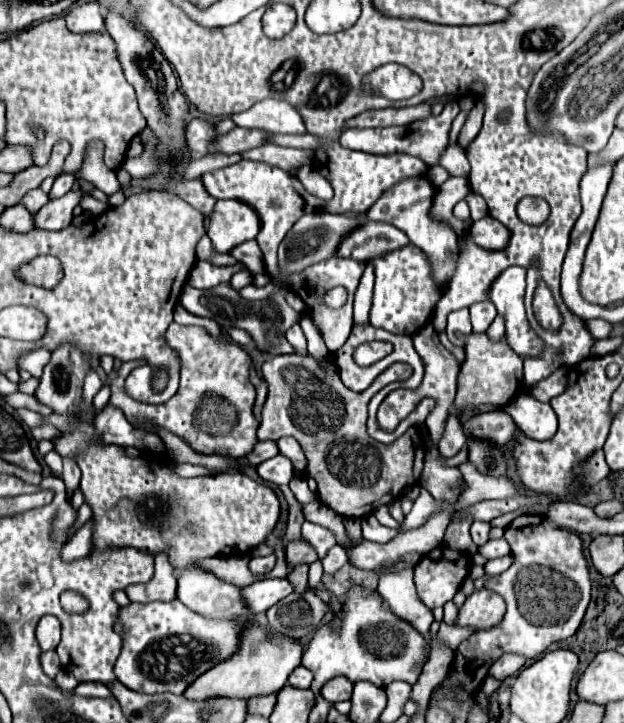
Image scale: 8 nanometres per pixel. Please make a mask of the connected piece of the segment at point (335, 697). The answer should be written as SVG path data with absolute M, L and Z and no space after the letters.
M335 677L335 679L329 679L323 689L321 689L321 695L329 701L329 703L337 703L337 701L349 701L351 699L351 693L353 693L353 683L345 677Z

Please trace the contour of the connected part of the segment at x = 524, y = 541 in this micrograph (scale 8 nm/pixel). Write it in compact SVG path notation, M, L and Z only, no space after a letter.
M543 515L515 517L503 533L511 545L513 565L497 577L485 581L485 589L499 593L507 603L505 619L489 629L467 637L455 651L453 665L445 681L457 681L465 685L469 693L479 691L487 677L487 669L505 653L517 653L525 659L539 657L553 641L571 637L591 599L591 579L587 561L583 557L581 539L549 523Z

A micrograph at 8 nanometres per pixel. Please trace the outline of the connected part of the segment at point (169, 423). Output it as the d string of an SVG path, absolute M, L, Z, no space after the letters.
M171 323L171 327L167 329L167 343L179 353L181 357L181 385L179 385L179 391L163 405L147 405L147 403L137 403L133 401L127 391L125 391L125 379L127 375L133 371L136 367L146 364L145 360L127 361L121 365L117 377L111 379L111 405L115 407L121 407L125 417L129 419L131 425L135 427L141 427L139 423L147 423L143 425L145 431L153 431L151 427L165 427L169 431L173 431L175 435L179 435L183 441L187 441L195 451L203 451L203 453L229 453L233 457L245 457L257 443L257 427L259 427L259 421L255 419L253 415L253 403L255 403L255 387L251 385L249 381L249 375L251 375L251 359L249 355L233 341L221 341L221 339L215 339L213 335L209 335L207 329L203 327L195 327L195 325L177 325L177 323Z

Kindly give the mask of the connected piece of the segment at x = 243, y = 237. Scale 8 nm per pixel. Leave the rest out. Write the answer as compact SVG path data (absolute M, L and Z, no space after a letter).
M217 201L209 215L207 235L217 253L229 253L235 245L255 239L259 217L253 207L241 201Z

